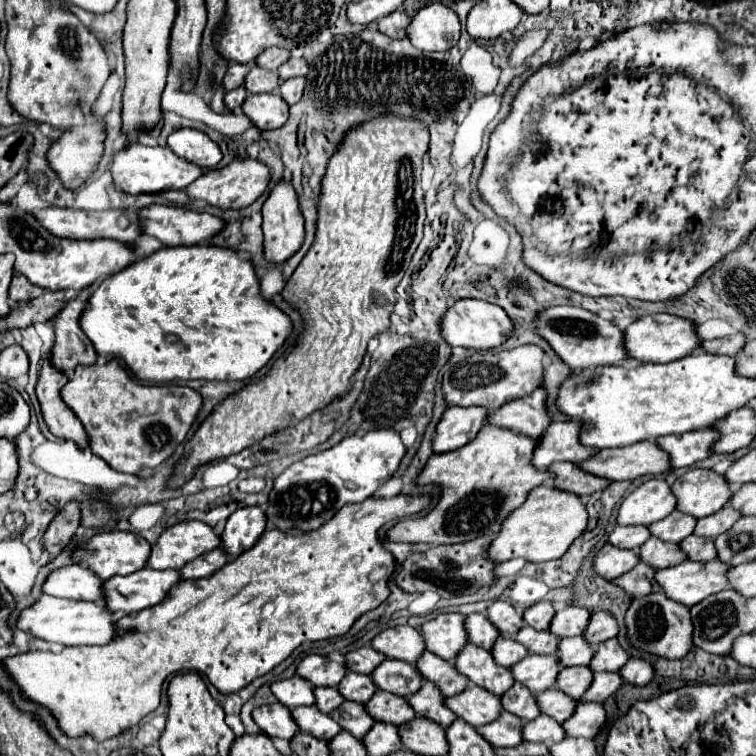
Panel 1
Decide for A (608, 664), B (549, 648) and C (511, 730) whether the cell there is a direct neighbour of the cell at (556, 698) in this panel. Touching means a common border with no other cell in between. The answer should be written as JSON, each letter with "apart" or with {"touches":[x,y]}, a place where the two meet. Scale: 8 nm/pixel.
{"A":"apart","B":"apart","C":"apart"}

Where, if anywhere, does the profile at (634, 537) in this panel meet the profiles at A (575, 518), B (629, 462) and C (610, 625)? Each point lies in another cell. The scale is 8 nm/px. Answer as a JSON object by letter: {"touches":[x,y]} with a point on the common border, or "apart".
{"A":"apart","B":"apart","C":"apart"}

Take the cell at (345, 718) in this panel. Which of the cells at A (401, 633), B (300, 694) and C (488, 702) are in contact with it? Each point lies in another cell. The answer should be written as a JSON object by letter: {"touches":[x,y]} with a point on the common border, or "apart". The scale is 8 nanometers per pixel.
{"A":"apart","B":"apart","C":"apart"}

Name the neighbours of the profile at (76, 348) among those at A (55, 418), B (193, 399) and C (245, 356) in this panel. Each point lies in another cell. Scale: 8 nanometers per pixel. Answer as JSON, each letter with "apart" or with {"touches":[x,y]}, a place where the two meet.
{"A":{"touches":[55,366]},"B":{"touches":[82,364]},"C":{"touches":[83,329]}}

